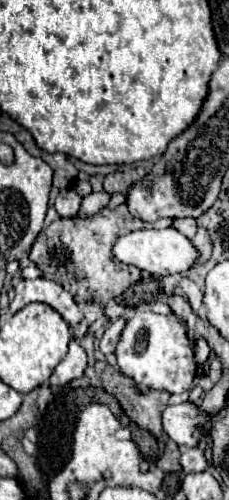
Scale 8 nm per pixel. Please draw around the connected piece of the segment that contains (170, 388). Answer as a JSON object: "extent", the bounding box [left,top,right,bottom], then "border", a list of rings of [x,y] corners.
{"extent":[115,308,197,394],"border":[[[137,308],[119,336],[115,356],[121,374],[135,380],[137,392],[167,390],[171,394],[181,394],[193,388],[193,378],[197,372],[193,342],[189,338],[185,320],[173,312],[167,316],[159,316],[151,310]]]}

